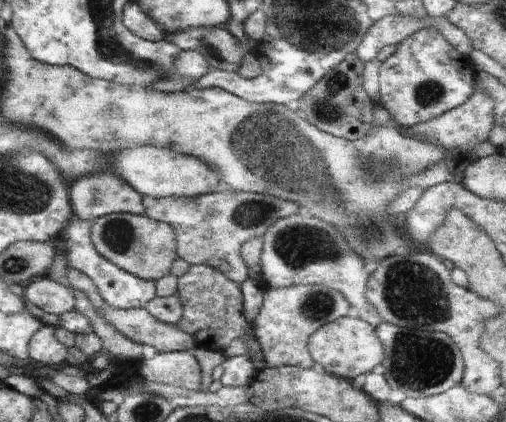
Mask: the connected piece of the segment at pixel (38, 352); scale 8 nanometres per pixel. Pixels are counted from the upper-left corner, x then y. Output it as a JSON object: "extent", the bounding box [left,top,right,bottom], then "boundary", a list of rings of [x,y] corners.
{"extent":[29,324,68,366],"boundary":[[[46,324],[29,343],[29,358],[40,365],[60,366],[65,361],[68,349],[58,340],[56,327]]]}

